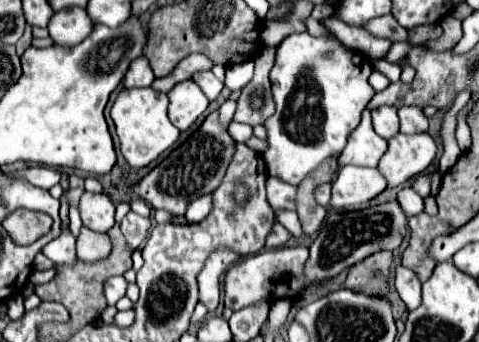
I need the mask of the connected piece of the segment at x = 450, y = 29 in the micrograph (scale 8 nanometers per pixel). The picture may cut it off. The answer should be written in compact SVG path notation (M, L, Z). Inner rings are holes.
M445 17L445 21L441 21L441 27L443 27L443 37L437 39L437 41L425 43L425 45L433 45L433 49L451 49L451 47L455 47L459 43L459 39L463 37L461 21L455 19L455 17Z

